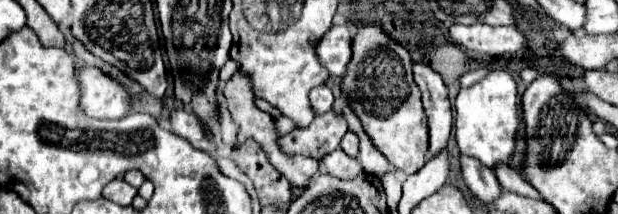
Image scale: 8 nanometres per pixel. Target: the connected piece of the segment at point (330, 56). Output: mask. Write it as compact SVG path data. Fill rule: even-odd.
M333 25L331 31L319 41L317 55L321 63L331 71L331 75L345 75L351 61L351 45L357 29L353 25Z

